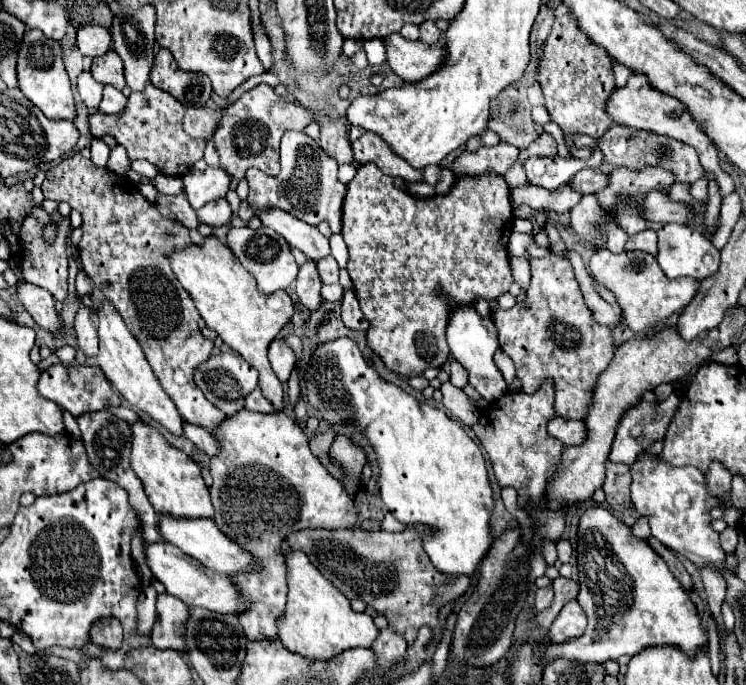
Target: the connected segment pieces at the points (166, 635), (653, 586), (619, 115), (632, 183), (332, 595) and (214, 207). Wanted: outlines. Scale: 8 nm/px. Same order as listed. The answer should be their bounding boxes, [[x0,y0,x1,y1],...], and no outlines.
[[151,594,189,652],[543,506,707,664],[607,72,719,174],[595,166,673,234],[277,552,379,660],[197,198,231,226]]

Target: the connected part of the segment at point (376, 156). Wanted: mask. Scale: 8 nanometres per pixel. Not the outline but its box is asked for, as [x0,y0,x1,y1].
[351,132,421,182]

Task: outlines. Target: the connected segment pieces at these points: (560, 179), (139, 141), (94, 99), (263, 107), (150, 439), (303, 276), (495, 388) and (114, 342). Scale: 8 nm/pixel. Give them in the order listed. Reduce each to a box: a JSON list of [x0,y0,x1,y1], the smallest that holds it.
[[523,148,603,190],[89,84,203,176],[77,72,103,110],[213,84,309,180],[131,422,213,518],[297,258,321,310],[447,308,507,402],[97,300,183,436]]

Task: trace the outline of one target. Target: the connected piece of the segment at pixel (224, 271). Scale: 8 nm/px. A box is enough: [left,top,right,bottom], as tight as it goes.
[169,234,293,410]

